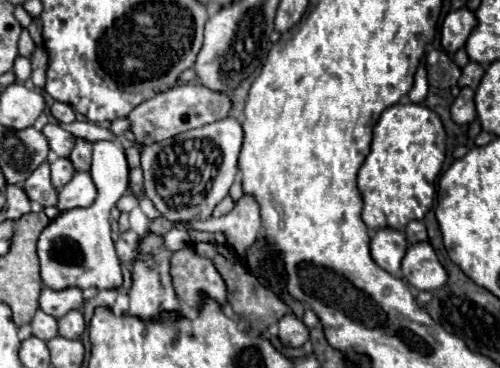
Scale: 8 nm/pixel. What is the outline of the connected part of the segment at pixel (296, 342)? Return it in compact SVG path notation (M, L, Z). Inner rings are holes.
M286 313L280 321L280 341L284 345L292 345L292 347L300 347L306 343L308 339L308 327L302 323L302 319L298 319L294 313Z

